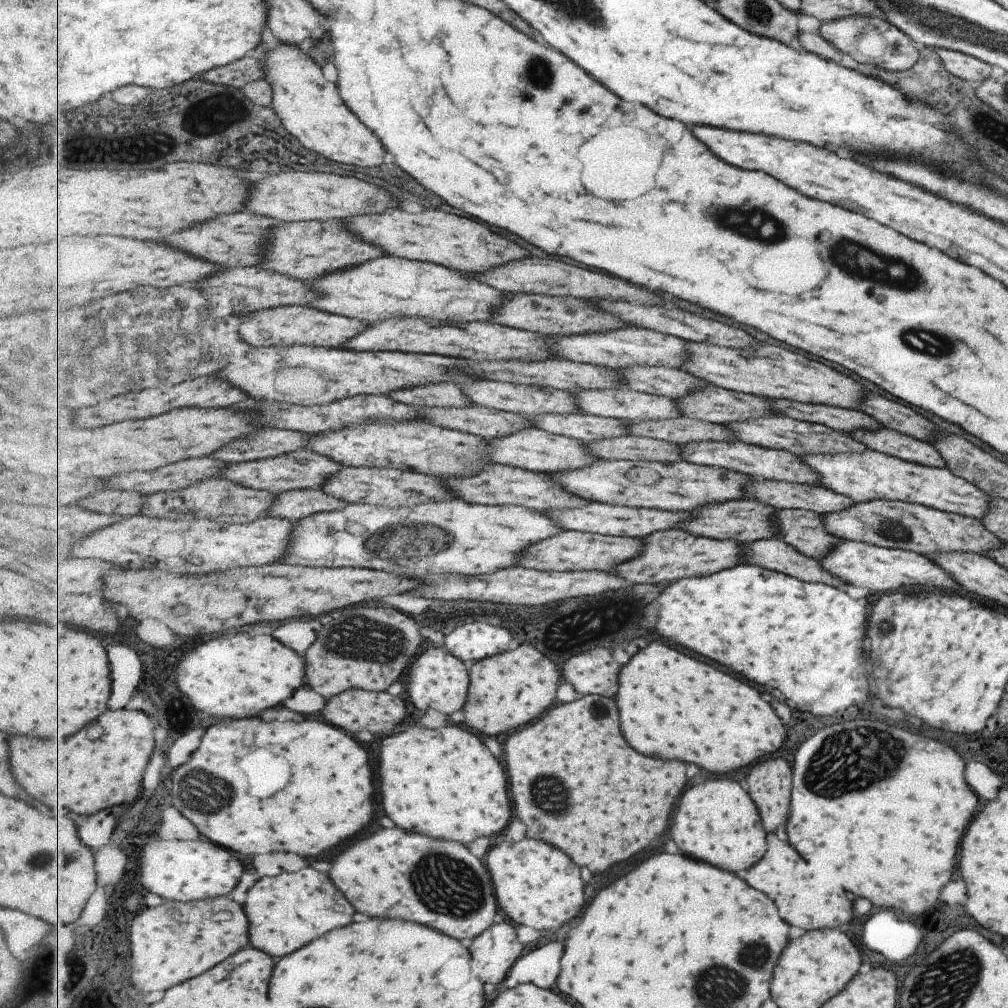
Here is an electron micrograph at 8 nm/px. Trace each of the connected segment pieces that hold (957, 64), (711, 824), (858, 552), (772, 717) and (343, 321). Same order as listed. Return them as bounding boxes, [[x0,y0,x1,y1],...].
[[932,48,991,85],[671,776,767,872],[818,539,962,593],[617,642,787,774],[241,305,369,348]]

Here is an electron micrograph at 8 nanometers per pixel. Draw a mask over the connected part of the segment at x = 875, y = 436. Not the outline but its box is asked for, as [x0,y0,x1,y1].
[850,428,945,468]

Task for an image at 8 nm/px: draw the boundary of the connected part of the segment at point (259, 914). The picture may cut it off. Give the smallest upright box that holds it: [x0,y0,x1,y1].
[243,868,353,956]

